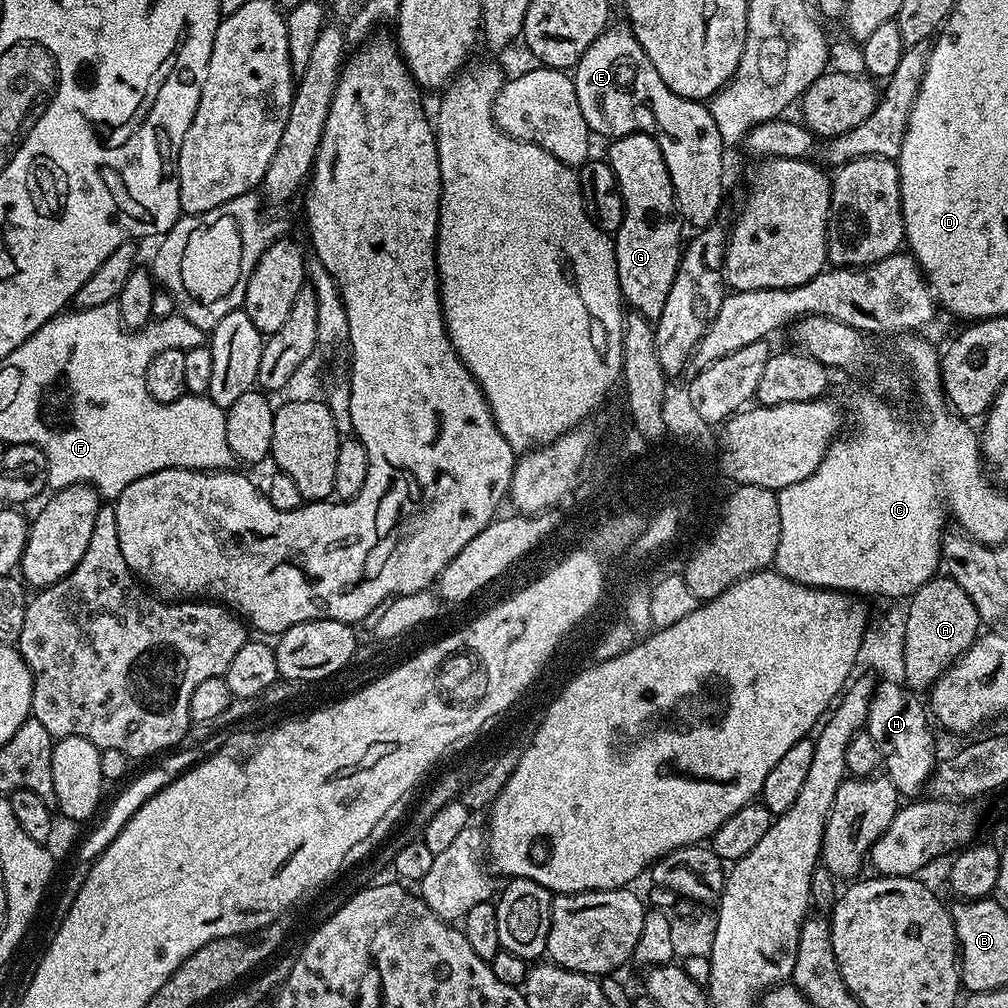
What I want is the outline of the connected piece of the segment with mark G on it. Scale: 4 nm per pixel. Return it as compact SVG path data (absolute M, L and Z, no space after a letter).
M645 133L613 139L606 159L618 178L624 203L622 226L614 233L620 294L631 311L655 322L666 307L666 297L670 286L674 286L674 274L678 274L682 255L682 220L677 213L675 188L658 142Z

